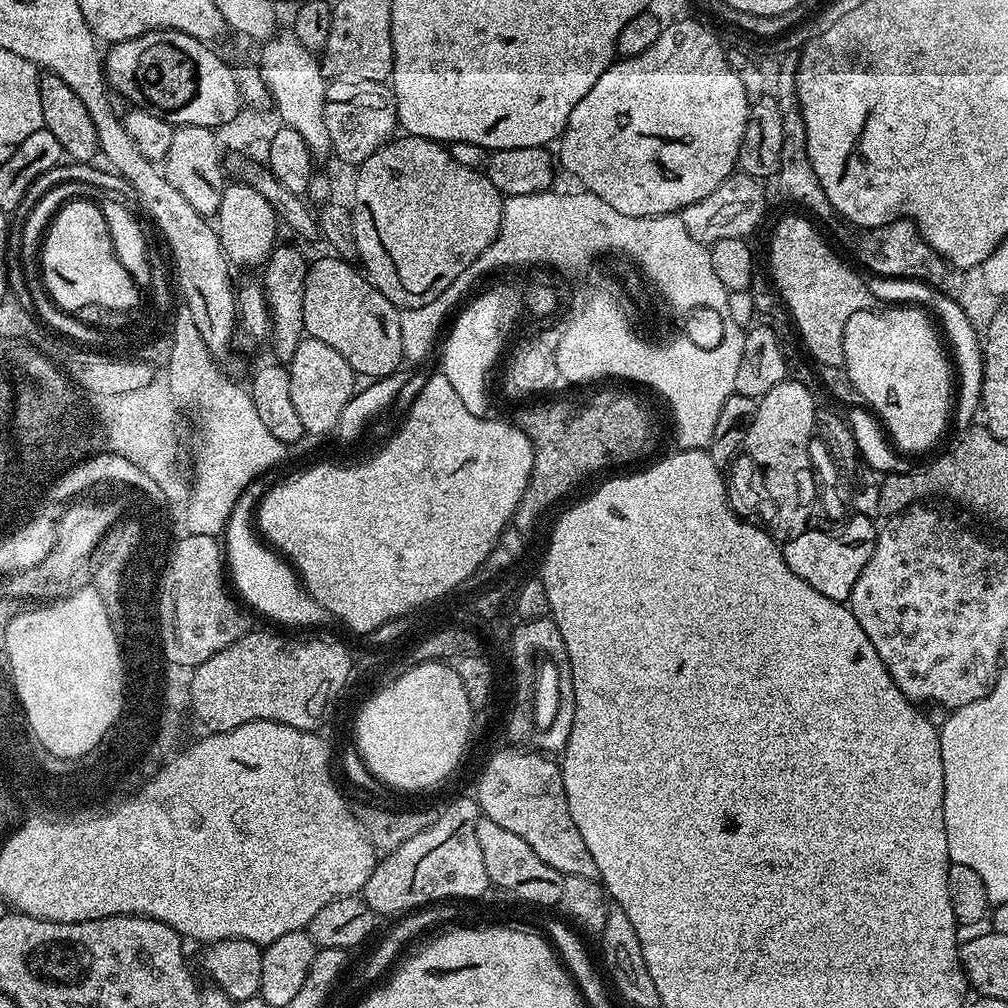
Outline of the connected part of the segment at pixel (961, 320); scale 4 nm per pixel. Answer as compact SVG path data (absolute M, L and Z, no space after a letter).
M877 276L868 280L868 289L871 290L873 299L886 304L915 304L923 306L930 311L941 326L945 341L947 342L954 370L956 373L956 397L954 400L954 420L965 428L973 423L980 408L982 390L982 362L984 361L983 345L977 332L970 324L970 318L962 310L959 301L950 299L949 296L934 290L928 284L919 280L894 279L892 277Z

